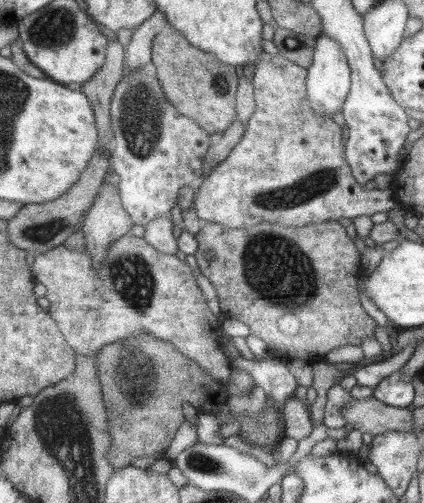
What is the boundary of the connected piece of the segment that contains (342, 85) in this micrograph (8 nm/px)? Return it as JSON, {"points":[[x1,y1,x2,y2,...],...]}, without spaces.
{"points":[[320,34,317,38,315,55,311,67,307,68,307,93,310,106,318,114,329,114,331,117,337,111,343,109,345,98,350,91,352,77,349,62,345,57,345,51,327,35]]}

